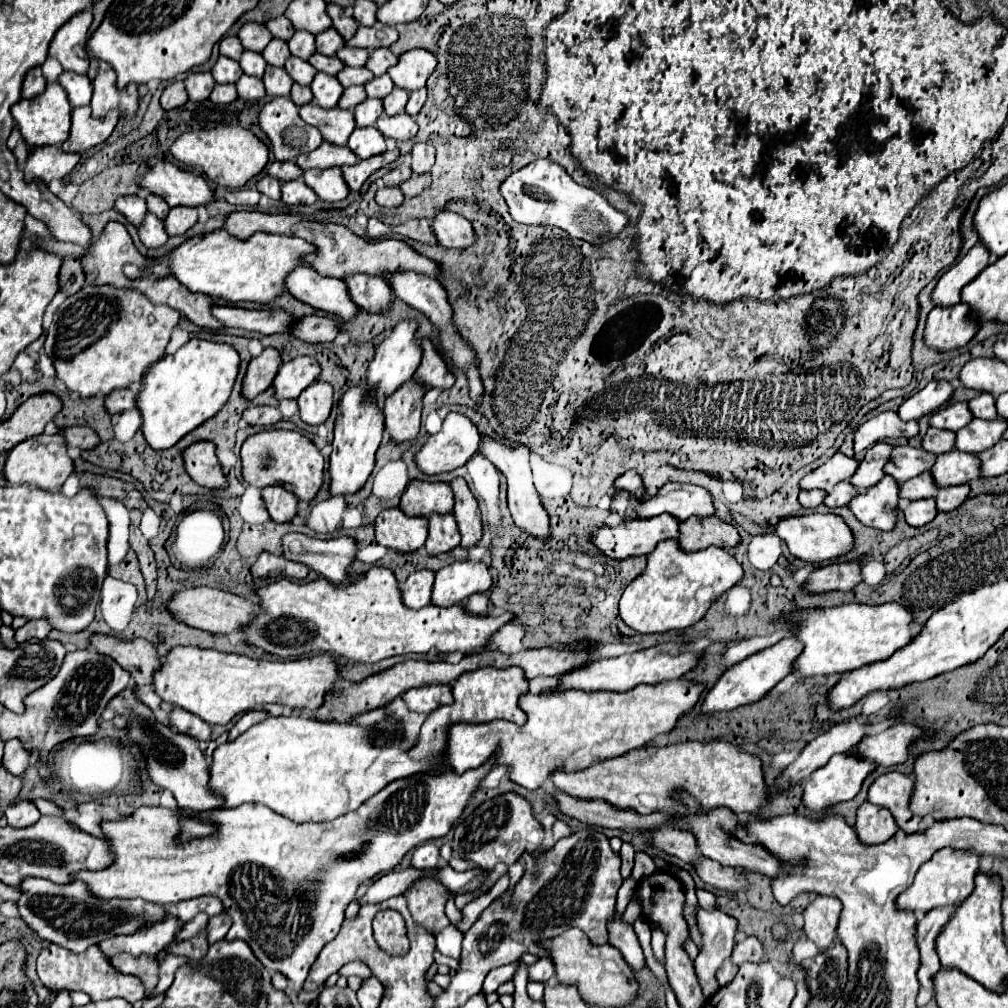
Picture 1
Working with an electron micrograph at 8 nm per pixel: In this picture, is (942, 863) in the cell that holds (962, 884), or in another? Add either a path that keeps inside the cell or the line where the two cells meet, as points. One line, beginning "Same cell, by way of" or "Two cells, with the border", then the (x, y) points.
Same cell, by way of (951, 873)

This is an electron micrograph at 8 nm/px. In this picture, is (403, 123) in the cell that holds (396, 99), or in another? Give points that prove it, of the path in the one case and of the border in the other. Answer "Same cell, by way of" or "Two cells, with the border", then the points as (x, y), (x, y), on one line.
Two cells, with the border (384, 113), (387, 116), (391, 117), (396, 116), (397, 114), (400, 114), (402, 111), (404, 111)

